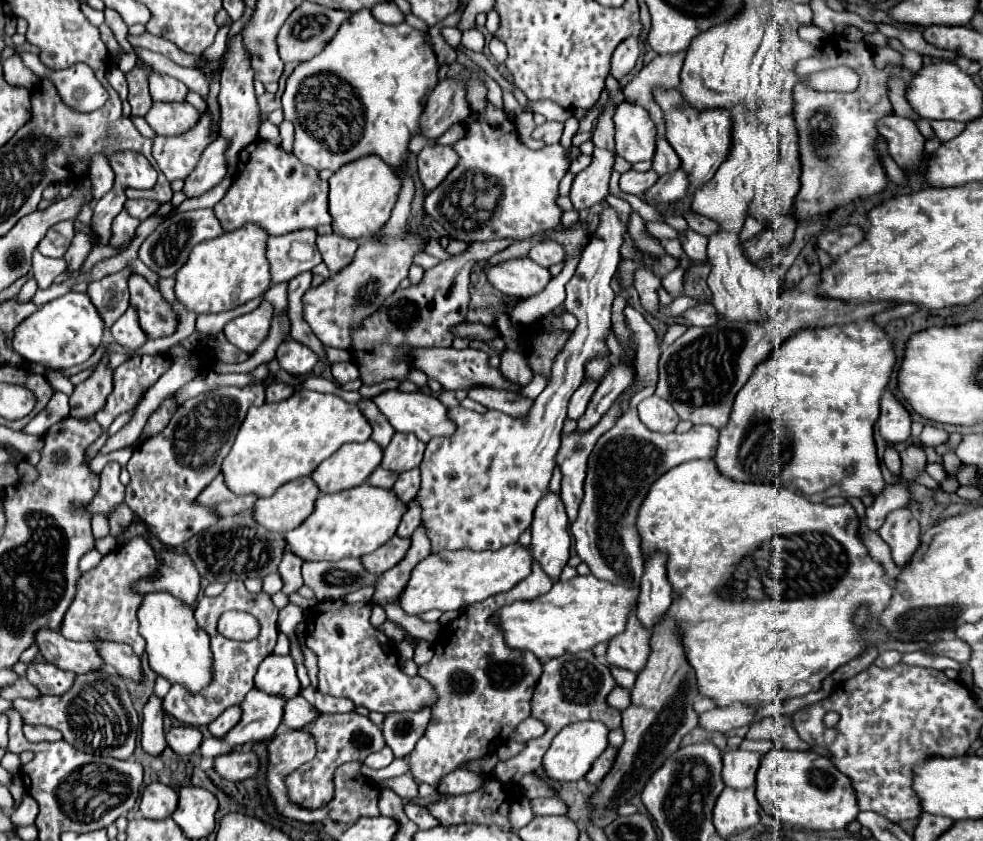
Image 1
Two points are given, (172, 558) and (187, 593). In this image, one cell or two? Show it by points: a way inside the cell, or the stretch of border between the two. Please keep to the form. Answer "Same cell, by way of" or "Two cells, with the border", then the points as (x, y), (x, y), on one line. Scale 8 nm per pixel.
Same cell, by way of (183, 575)

